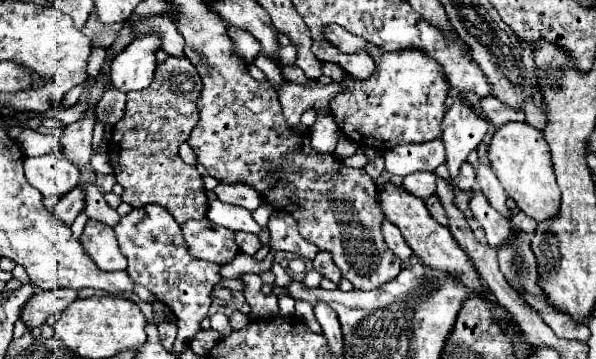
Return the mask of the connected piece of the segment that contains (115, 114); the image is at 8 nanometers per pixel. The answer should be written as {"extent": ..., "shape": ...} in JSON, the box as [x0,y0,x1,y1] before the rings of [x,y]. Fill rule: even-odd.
{"extent":[97,86,127,124],"shape":[[[109,86],[97,104],[97,120],[103,124],[115,124],[125,114],[125,102],[127,94],[121,94],[121,90],[113,90],[113,86]]]}

